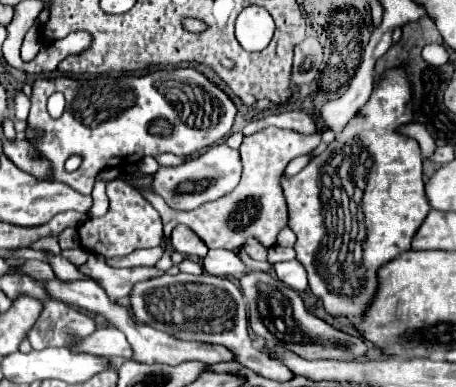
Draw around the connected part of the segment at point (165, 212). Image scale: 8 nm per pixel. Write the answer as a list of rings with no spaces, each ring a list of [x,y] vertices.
[[[265,128],[265,130],[259,130],[247,136],[239,148],[241,162],[243,162],[243,174],[241,174],[237,188],[213,202],[205,202],[203,206],[188,212],[173,210],[166,205],[161,196],[151,192],[152,176],[131,178],[129,182],[136,188],[146,187],[141,189],[140,193],[159,212],[165,237],[170,237],[170,233],[179,223],[189,226],[209,248],[233,250],[241,246],[247,236],[255,236],[257,240],[261,240],[263,246],[271,248],[275,244],[279,230],[287,224],[287,204],[285,204],[283,188],[279,182],[281,174],[293,158],[301,154],[309,154],[311,150],[319,146],[319,142],[321,142],[319,134],[303,136],[293,130],[281,130],[281,128]]]

